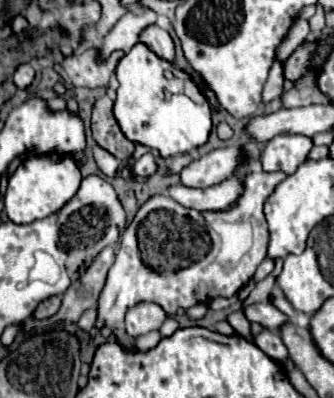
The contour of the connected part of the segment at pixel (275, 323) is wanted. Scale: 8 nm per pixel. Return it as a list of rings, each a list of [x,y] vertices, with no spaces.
[[[254,303],[246,307],[246,317],[248,321],[256,321],[272,331],[278,331],[288,321],[288,317],[282,311],[278,311],[272,303]]]

